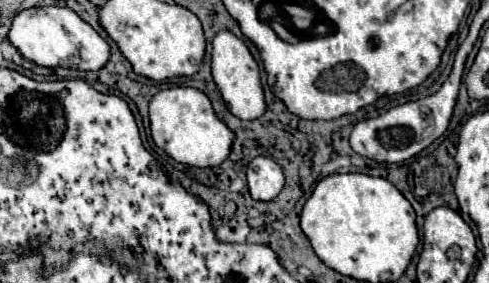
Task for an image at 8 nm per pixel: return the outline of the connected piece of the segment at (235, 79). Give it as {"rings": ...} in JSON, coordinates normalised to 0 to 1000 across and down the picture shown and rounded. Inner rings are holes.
{"rings":[[[456,106],[440,120],[436,134],[436,184],[431,184],[431,261],[436,283],[468,382],[468,396],[493,424],[521,424],[542,396],[542,353],[538,353],[538,311],[530,283],[530,233],[521,205],[513,198],[509,170],[497,141],[489,141],[481,120]]]}

